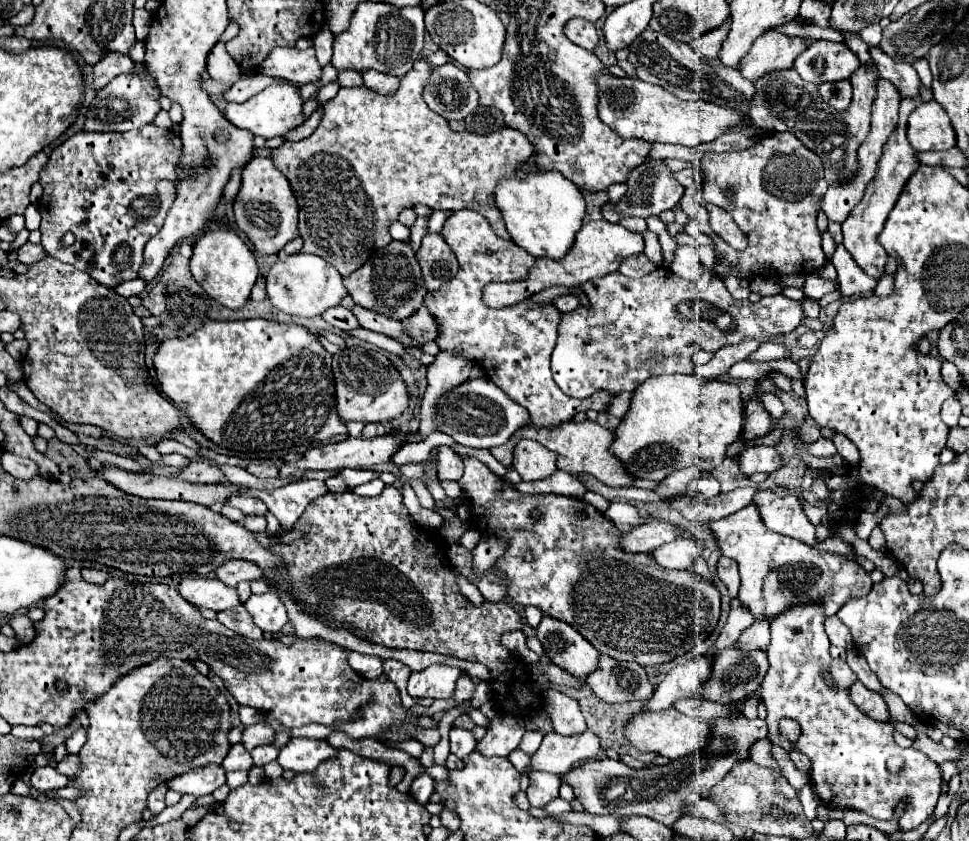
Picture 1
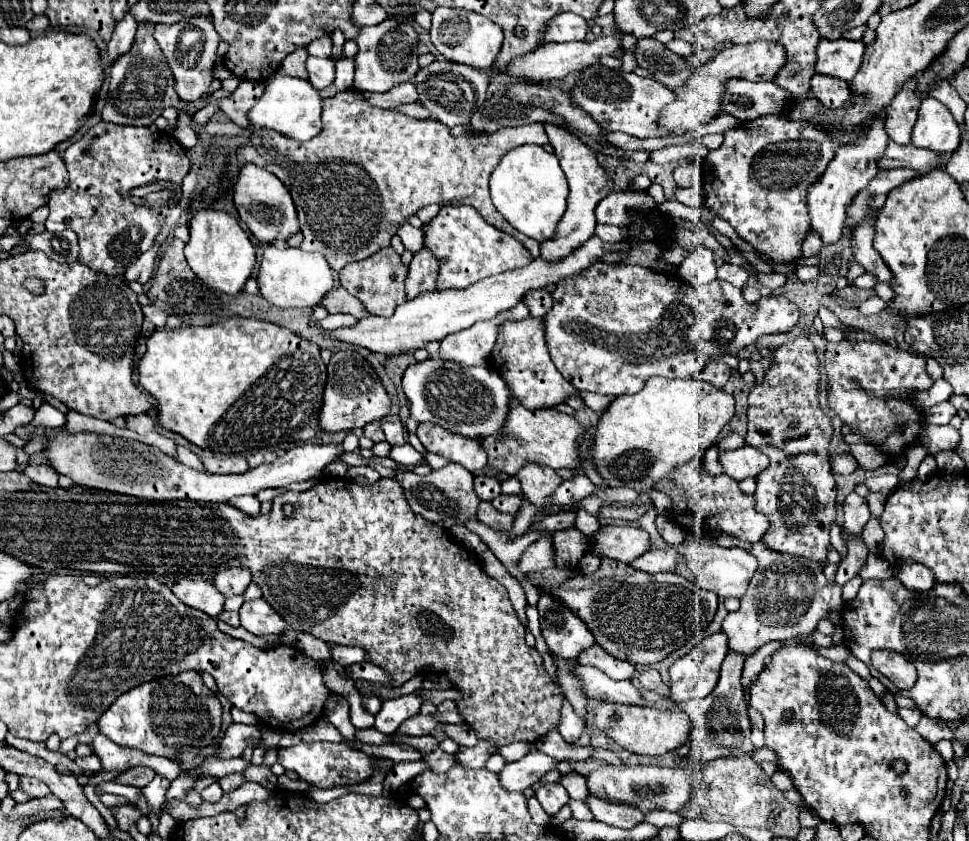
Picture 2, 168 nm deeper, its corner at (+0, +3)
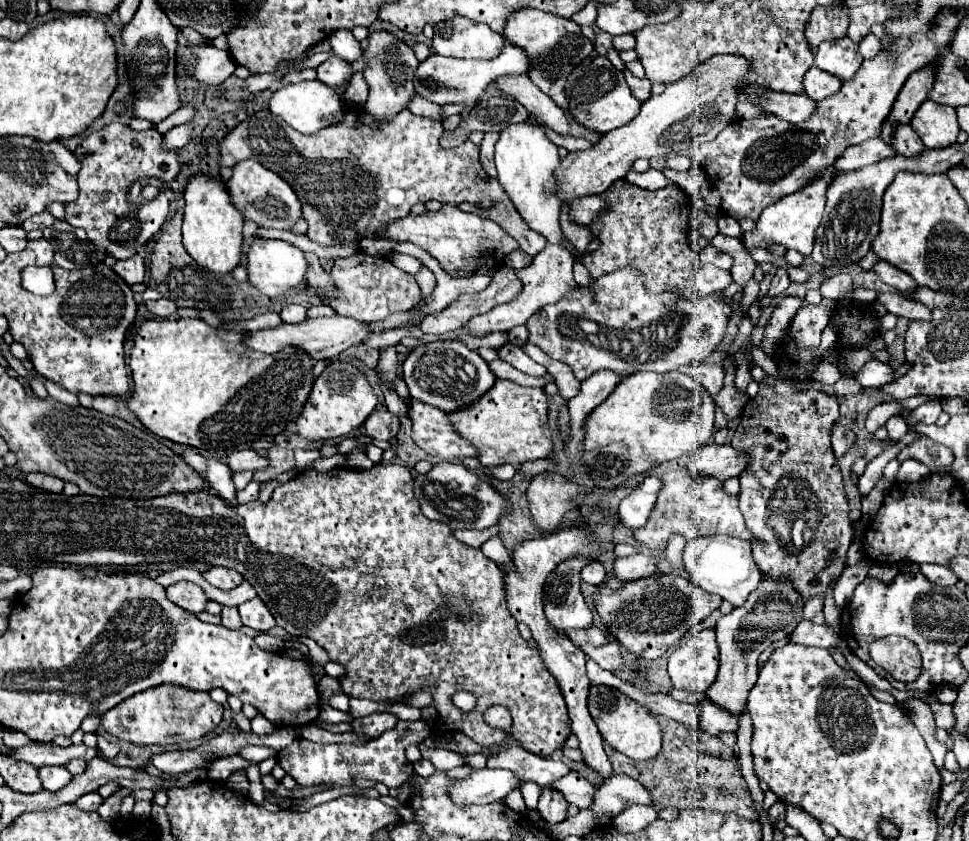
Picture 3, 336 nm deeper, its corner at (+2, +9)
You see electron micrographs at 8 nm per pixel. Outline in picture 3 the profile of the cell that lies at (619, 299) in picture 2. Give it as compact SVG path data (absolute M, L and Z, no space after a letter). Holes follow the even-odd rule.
M625 266L597 280L593 278L589 286L577 284L569 296L563 296L563 300L557 304L541 308L541 312L529 318L529 342L537 344L549 358L569 364L581 382L599 370L611 370L625 378L641 370L671 372L709 358L711 352L723 342L729 318L733 314L733 306L727 302L725 292L713 292L713 296L697 296L691 300L685 294L673 290L653 294L645 288L643 280L645 276L641 276L637 268Z

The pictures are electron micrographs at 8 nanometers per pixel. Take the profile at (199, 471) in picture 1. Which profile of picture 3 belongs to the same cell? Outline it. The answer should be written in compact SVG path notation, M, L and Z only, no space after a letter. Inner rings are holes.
M251 449L234 450L227 458L223 458L225 464L231 468L231 472L237 472L237 470L261 470L269 464L267 458L263 456L257 456Z

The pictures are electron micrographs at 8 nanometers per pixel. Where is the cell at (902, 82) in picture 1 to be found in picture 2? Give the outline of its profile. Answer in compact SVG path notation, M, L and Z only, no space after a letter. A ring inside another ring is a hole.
M917 78L907 82L907 90L901 90L885 108L885 132L897 144L911 144L911 130L921 104L921 100L915 94L915 82Z

